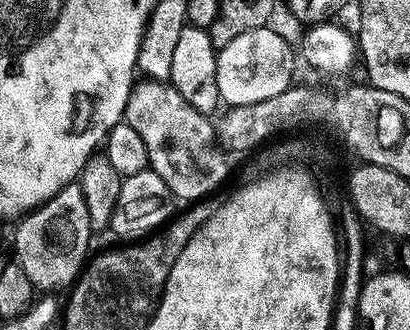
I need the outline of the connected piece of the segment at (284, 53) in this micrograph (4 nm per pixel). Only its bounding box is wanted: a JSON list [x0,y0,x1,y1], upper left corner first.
[217,26,293,108]

